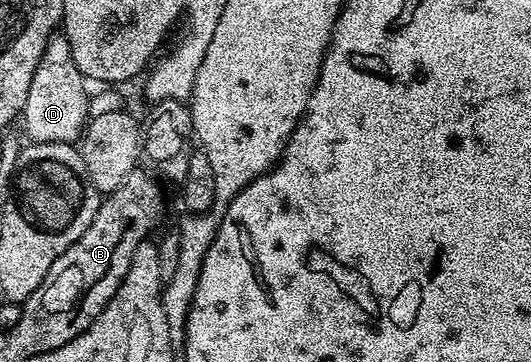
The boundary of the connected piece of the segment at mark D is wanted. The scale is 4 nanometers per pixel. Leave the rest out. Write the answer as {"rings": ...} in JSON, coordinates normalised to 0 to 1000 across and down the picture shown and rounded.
{"rings":[[[117,97],[90,105],[90,127],[72,163],[72,185],[64,196],[64,218],[56,218],[56,262],[49,262],[41,337],[53,365],[51,387],[60,395],[136,395],[156,370],[162,337],[168,331],[166,257],[158,249],[162,215],[147,196],[139,174],[139,152],[132,152],[132,119]]]}

